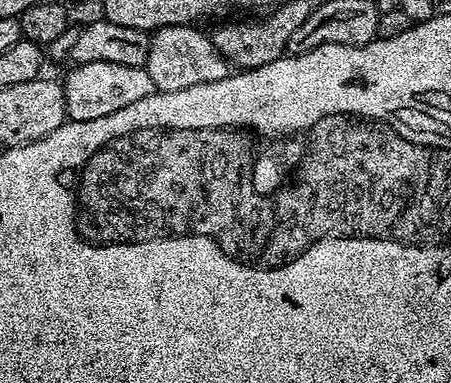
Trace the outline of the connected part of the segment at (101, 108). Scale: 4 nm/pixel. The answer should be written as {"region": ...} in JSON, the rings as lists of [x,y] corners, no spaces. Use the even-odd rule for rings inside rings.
{"region":[[[84,63],[74,65],[71,70],[62,81],[62,90],[66,116],[72,121],[101,119],[103,115],[112,115],[112,111],[121,111],[139,99],[148,99],[148,95],[156,92],[152,75],[148,75],[145,67],[124,67],[124,63]]]}

